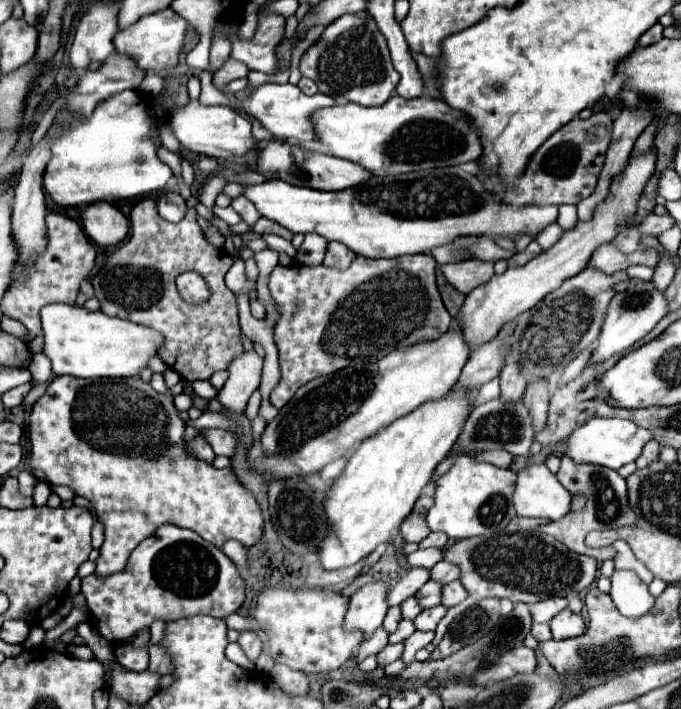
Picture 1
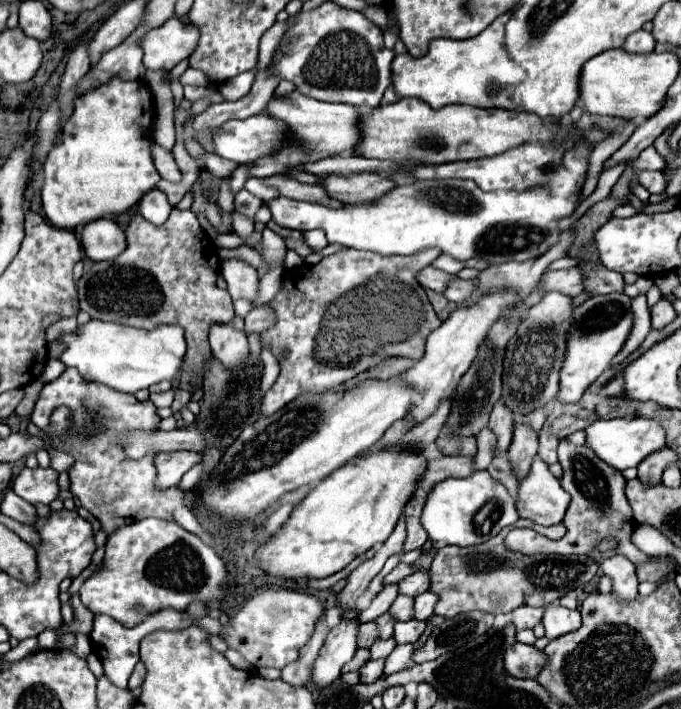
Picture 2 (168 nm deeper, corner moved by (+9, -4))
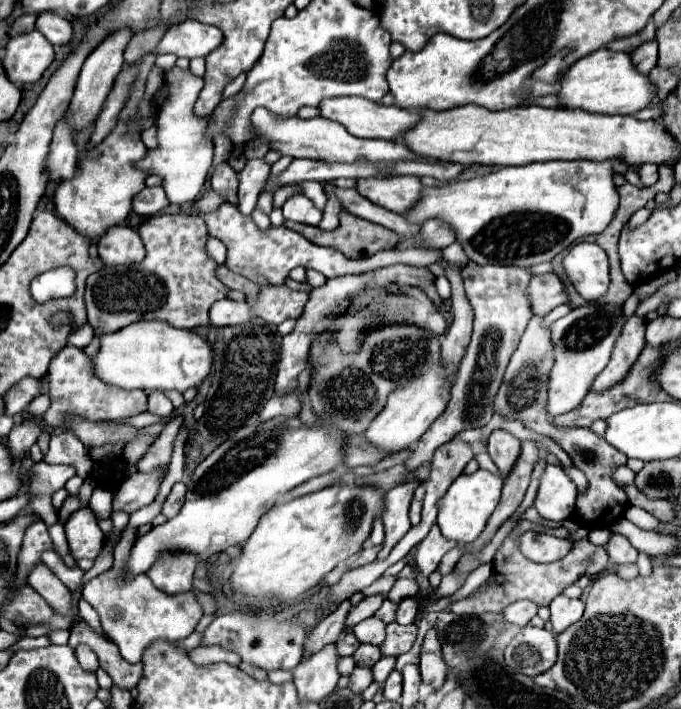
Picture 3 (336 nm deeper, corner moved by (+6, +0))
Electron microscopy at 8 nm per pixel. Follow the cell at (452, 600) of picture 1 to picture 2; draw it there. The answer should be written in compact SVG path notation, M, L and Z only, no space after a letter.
M424 592L414 598L414 618L416 620L428 620L434 614L434 604L436 604L436 594Z

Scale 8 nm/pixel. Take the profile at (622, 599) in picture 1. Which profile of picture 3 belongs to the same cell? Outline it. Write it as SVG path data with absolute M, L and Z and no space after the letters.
M613 534L607 544L607 554L615 564L635 564L637 562L637 550L631 546L631 542L623 534Z

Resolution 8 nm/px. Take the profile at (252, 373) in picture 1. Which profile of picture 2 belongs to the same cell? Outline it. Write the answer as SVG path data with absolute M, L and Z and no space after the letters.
M232 322L212 324L210 346L214 358L218 358L224 366L236 366L248 356L248 338L244 330L236 330Z

